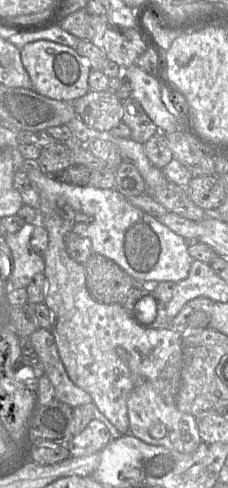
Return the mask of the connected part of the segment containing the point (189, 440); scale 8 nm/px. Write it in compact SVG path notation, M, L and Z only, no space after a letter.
M146 381L140 382L130 393L127 411L129 433L147 444L191 454L202 442L195 417L181 412L175 403L166 403L154 387Z

